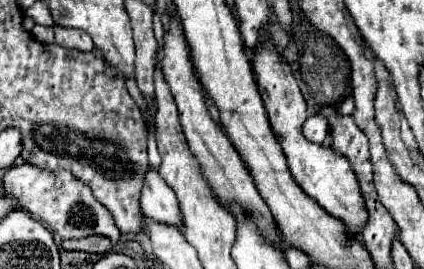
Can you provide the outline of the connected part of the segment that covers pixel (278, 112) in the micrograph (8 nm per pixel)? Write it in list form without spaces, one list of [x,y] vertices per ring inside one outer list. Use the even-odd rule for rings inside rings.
[[[270,42],[260,44],[254,52],[254,70],[256,70],[254,74],[256,74],[258,90],[262,94],[264,106],[270,116],[272,130],[284,150],[290,174],[294,176],[296,184],[300,184],[304,194],[310,196],[320,208],[330,212],[330,216],[342,220],[344,230],[348,232],[350,238],[360,238],[360,232],[362,232],[360,228],[364,228],[364,224],[368,222],[368,210],[364,204],[364,196],[360,192],[358,178],[356,178],[350,162],[346,160],[346,156],[342,156],[340,152],[326,148],[322,144],[310,142],[302,134],[302,124],[308,118],[306,100],[304,100],[304,96],[298,88],[298,82],[292,76],[292,70],[286,64],[284,56],[280,56]]]

